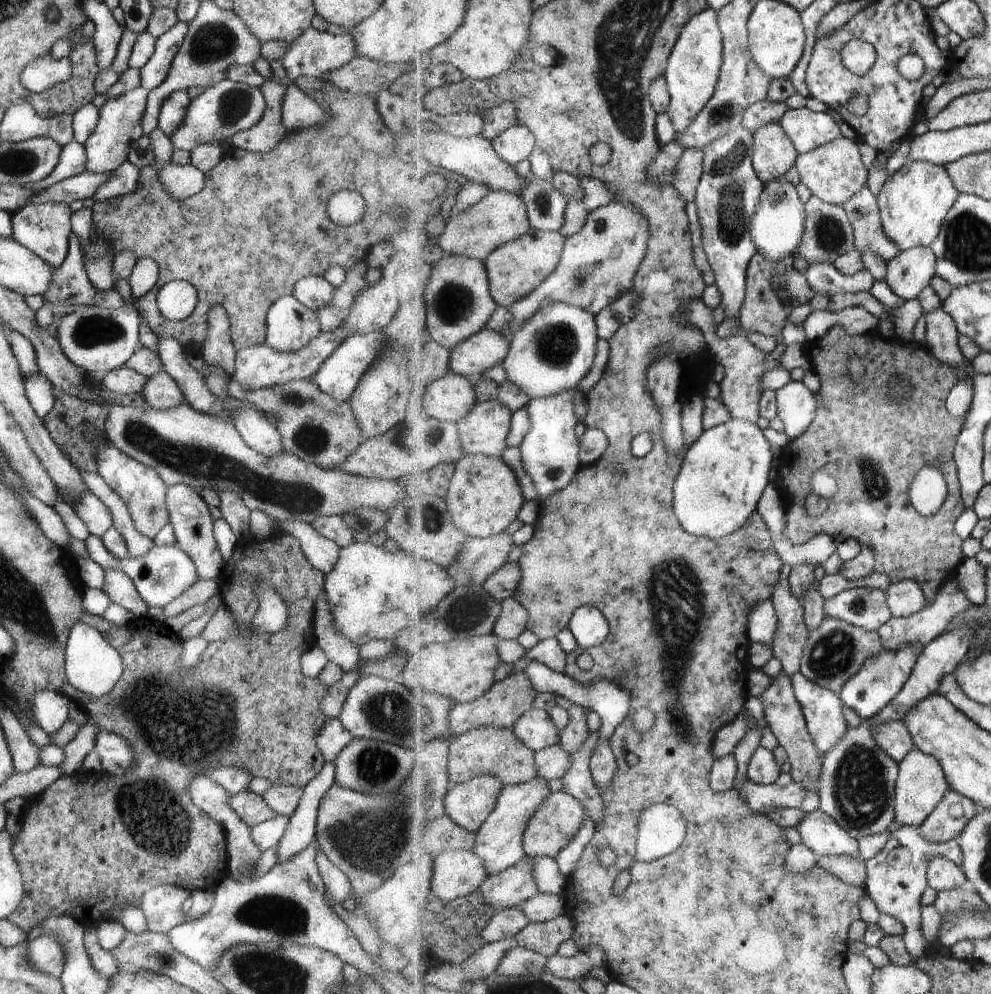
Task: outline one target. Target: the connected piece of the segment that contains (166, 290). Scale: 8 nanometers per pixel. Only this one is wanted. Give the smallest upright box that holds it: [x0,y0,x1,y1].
[156,280,195,319]

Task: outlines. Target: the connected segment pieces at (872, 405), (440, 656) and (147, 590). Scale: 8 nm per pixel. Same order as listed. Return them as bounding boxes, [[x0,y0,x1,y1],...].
[[777,325,966,606],[398,635,502,706],[84,535,198,609]]

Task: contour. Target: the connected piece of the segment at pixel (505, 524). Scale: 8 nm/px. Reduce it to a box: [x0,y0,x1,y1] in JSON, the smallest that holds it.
[446,454,527,538]

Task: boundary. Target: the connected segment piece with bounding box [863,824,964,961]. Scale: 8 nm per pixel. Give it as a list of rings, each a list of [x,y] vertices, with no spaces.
[[[896,825],[892,830],[890,841],[878,855],[866,861],[868,870],[864,888],[875,901],[882,914],[892,916],[902,922],[906,928],[904,941],[913,961],[929,956],[933,945],[922,936],[921,893],[928,886],[927,871],[931,861],[937,857],[951,859],[962,867],[964,854],[962,846],[956,839],[944,843],[931,843],[919,832],[918,828],[909,825]]]

